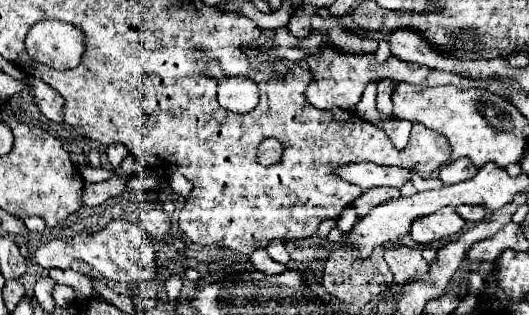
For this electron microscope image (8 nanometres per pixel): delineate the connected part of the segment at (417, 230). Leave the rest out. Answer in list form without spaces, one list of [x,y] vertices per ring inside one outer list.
[[[442,207],[432,215],[424,215],[420,219],[414,219],[410,235],[416,243],[432,243],[444,237],[450,237],[458,231],[462,231],[464,219],[454,211],[454,207]]]

